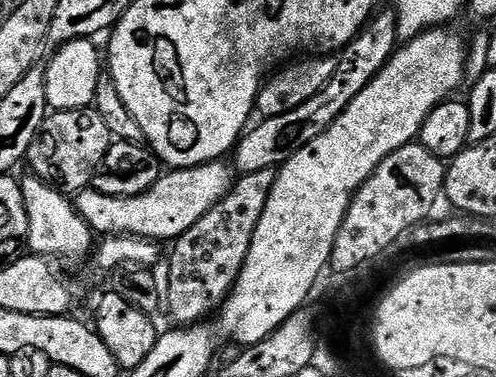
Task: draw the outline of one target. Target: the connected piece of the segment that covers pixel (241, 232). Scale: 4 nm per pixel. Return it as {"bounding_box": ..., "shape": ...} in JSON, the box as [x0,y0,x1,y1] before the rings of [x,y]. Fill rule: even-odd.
{"bounding_box":[165,168,276,326],"shape":[[[274,168],[240,175],[225,198],[221,198],[221,202],[217,202],[197,226],[174,241],[172,248],[175,249],[169,257],[169,282],[165,286],[165,308],[171,311],[176,325],[190,326],[206,321],[223,307],[223,301],[241,274],[257,222],[261,222],[265,214],[265,202],[269,202],[276,175]]]}

